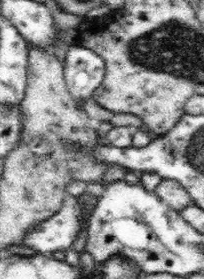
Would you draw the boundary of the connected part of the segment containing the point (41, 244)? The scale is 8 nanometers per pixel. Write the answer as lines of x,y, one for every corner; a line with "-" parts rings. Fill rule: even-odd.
65,194
62,208
53,216
29,226
21,242
36,252
65,251
73,244
75,234
79,230
79,217
81,216
77,197

